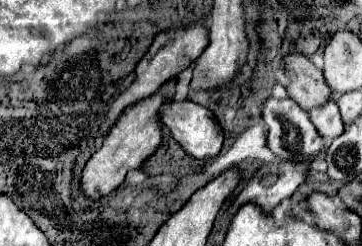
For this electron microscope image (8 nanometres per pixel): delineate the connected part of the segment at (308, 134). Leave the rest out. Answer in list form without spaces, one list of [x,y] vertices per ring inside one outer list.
[[[269,99],[263,107],[263,119],[269,125],[267,145],[281,161],[293,161],[293,163],[309,161],[309,163],[313,163],[325,151],[325,141],[313,129],[309,115],[293,99],[285,99],[285,101]]]

